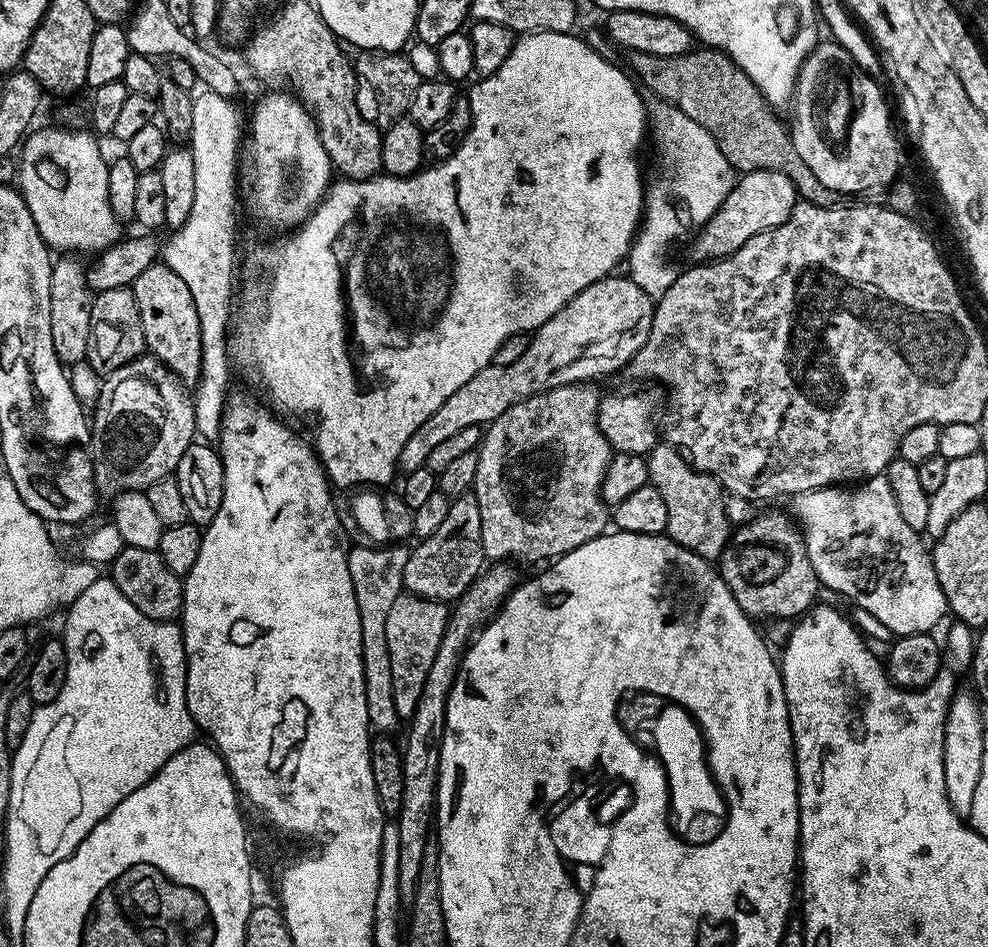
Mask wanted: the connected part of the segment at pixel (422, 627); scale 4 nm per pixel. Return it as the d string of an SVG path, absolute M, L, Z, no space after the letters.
M411 594L394 598L390 614L386 614L386 646L390 650L390 674L394 677L394 710L398 710L401 721L411 720L418 706L418 697L422 695L426 674L430 674L434 654L438 654L449 615L447 603Z

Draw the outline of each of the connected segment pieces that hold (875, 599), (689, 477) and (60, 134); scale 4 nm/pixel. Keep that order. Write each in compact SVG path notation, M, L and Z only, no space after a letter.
M887 475L872 476L855 486L833 486L815 488L809 492L799 492L791 497L791 515L797 525L802 526L804 545L814 566L816 577L825 589L838 592L852 600L851 603L868 610L886 625L892 634L933 631L932 624L940 620L942 597L929 549L920 539L921 533L906 526L900 508L890 490Z
M667 442L657 443L656 447L648 453L646 459L648 461L648 482L658 490L658 494L662 494L662 499L666 502L667 536L674 542L678 542L686 550L698 554L703 560L719 561L720 555L723 554L730 539L728 508L724 505L726 493L720 487L720 481L692 467L678 449L673 448Z
M67 126L55 127L40 129L37 127L29 131L23 141L18 152L18 191L38 226L38 234L49 249L60 254L75 252L99 254L122 236L120 233L122 221L114 214L110 204L110 184L107 182L109 161L104 160L103 154L100 153L100 144L96 141L99 139L91 131Z

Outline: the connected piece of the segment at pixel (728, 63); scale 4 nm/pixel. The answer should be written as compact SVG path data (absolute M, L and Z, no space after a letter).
M707 46L677 56L662 54L627 53L627 67L645 89L649 88L661 101L682 110L694 122L698 122L718 142L718 150L743 174L754 170L774 170L786 174L794 182L797 197L809 204L823 208L835 208L837 193L831 192L806 166L806 161L794 150L792 133L779 120L777 109L766 102L764 95L750 82L750 78L725 52Z

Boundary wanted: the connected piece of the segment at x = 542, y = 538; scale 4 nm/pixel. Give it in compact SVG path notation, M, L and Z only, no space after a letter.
M588 382L563 384L551 388L549 392L539 392L537 396L526 398L517 404L511 404L498 419L487 425L478 449L478 474L474 485L474 494L478 498L478 511L482 513L482 550L489 561L544 560L555 561L556 557L566 555L570 550L605 535L610 524L610 508L605 504L600 491L604 476L608 472L608 463L613 458L612 447L606 442L602 430L596 421L601 393L592 389Z

